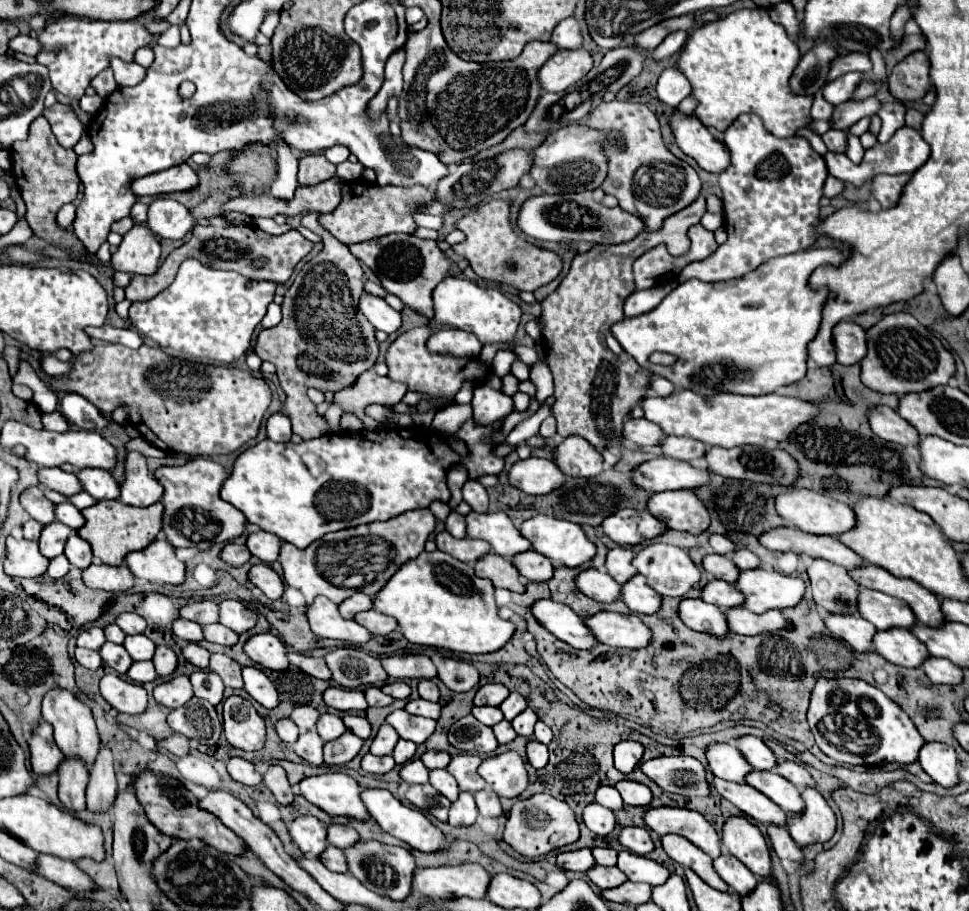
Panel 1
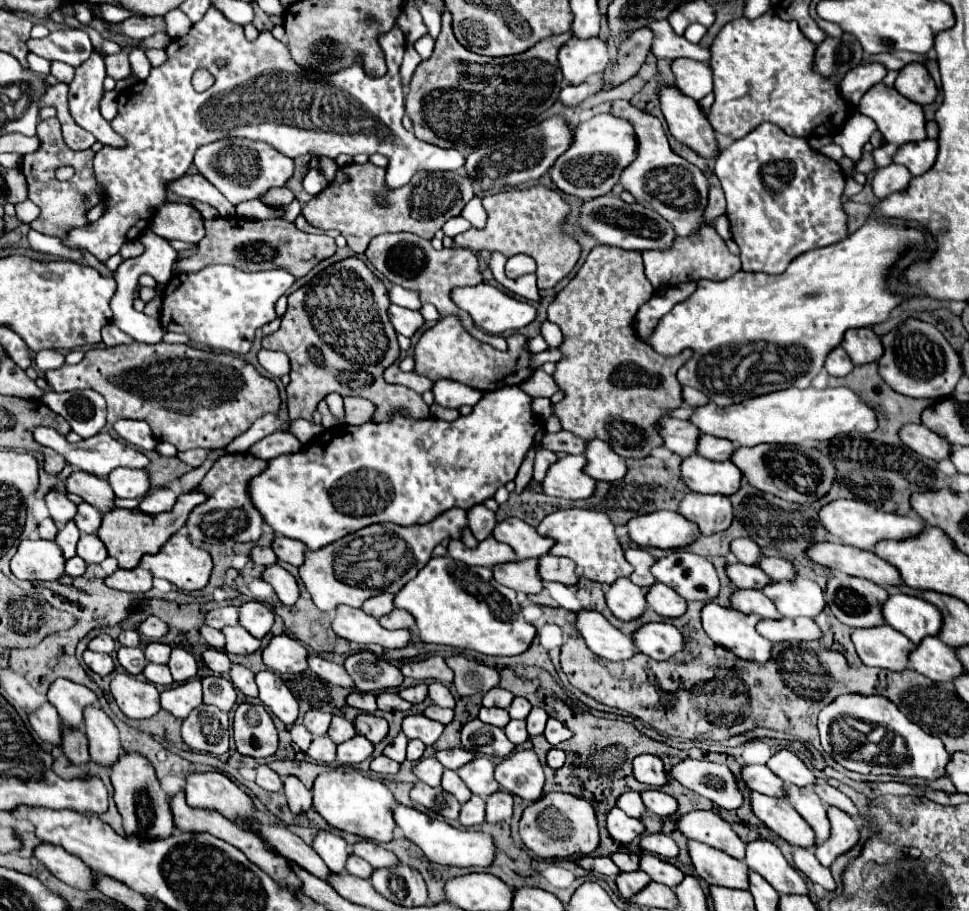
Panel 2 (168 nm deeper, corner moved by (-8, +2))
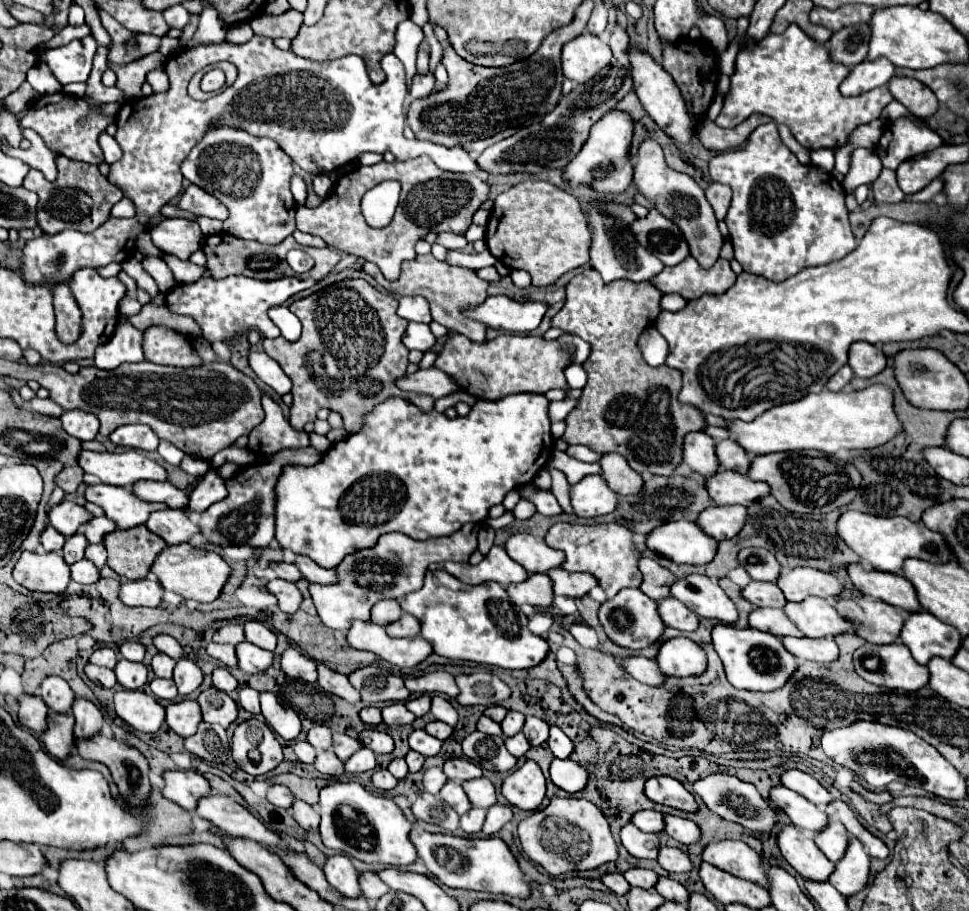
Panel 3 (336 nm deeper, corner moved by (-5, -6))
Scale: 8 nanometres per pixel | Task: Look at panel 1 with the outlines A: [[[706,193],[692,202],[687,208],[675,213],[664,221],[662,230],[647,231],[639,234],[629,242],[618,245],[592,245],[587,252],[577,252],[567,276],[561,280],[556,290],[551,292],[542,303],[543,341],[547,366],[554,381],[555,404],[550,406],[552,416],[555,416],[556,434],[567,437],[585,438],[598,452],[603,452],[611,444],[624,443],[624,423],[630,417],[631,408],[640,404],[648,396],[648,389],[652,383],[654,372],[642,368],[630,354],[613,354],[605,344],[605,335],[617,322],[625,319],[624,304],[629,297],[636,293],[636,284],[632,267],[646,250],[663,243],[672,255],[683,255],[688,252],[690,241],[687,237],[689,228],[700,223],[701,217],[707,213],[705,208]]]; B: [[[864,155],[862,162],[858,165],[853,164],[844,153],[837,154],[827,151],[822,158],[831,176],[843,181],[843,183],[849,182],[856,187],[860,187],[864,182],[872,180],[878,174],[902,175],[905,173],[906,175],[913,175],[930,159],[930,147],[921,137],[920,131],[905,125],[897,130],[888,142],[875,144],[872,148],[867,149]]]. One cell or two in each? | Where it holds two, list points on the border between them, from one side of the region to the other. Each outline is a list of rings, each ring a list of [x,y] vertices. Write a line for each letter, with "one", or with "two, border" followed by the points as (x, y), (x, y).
A: one
B: one

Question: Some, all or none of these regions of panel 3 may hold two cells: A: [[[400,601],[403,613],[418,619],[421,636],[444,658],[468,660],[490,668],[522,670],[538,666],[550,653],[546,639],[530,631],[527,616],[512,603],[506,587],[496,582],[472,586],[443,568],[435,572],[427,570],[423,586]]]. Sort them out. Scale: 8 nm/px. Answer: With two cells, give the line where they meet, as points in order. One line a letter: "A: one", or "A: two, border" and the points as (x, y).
A: one

